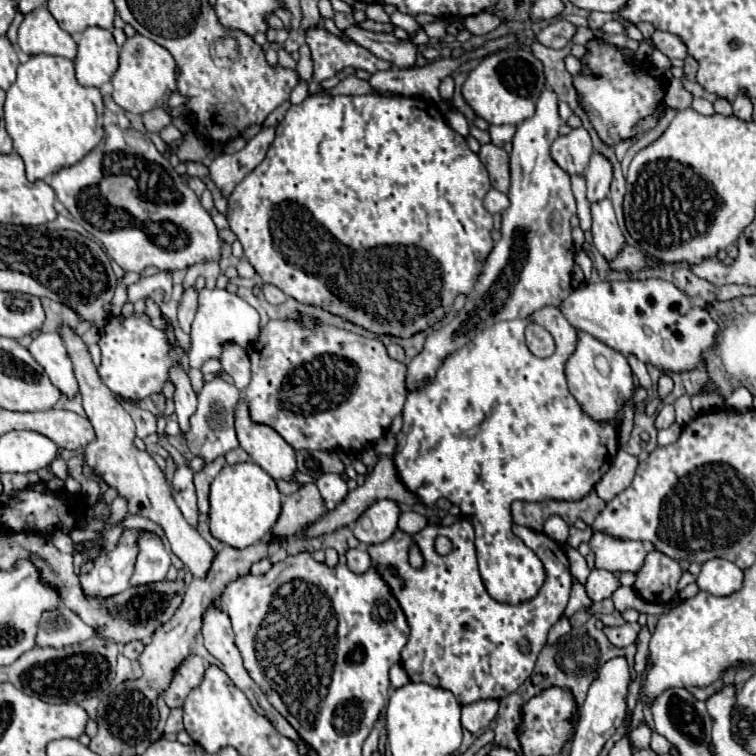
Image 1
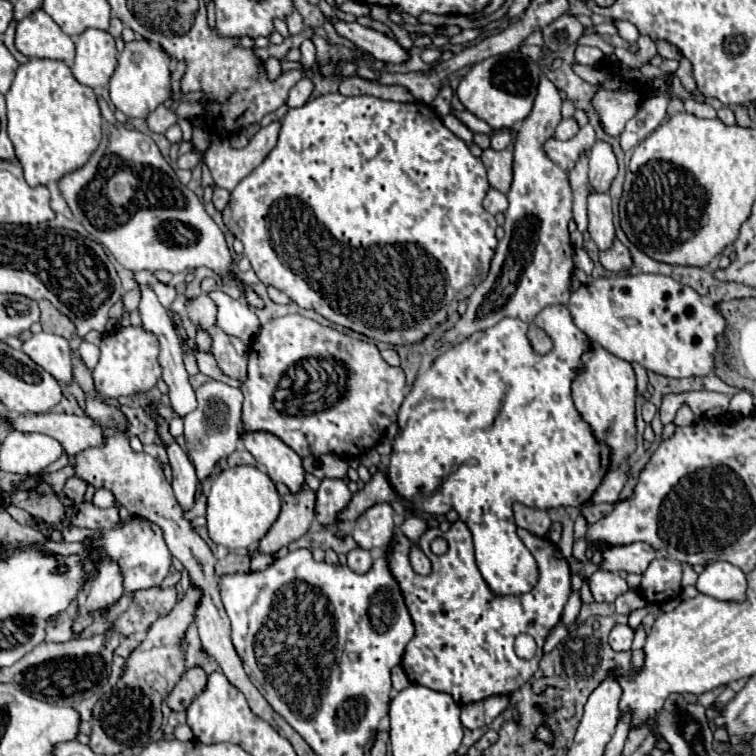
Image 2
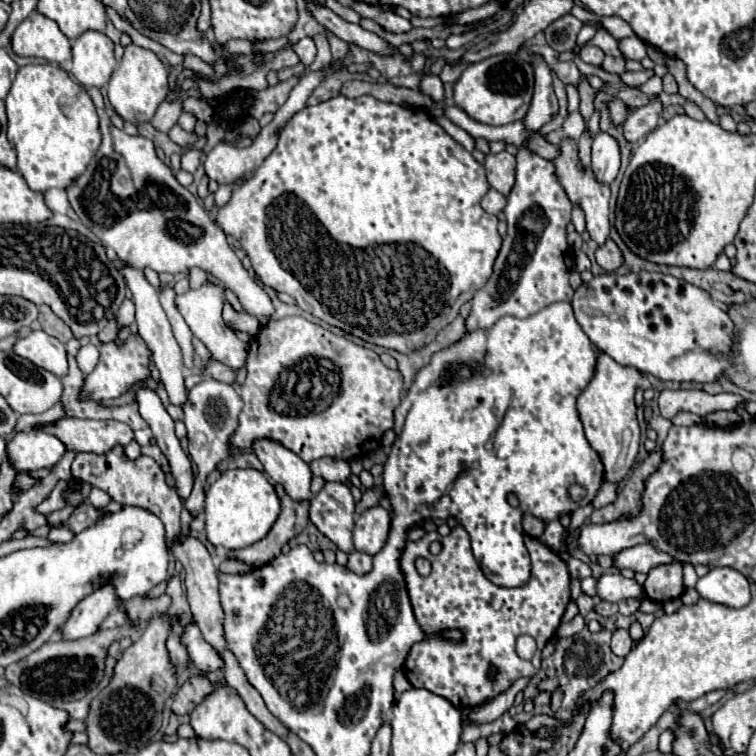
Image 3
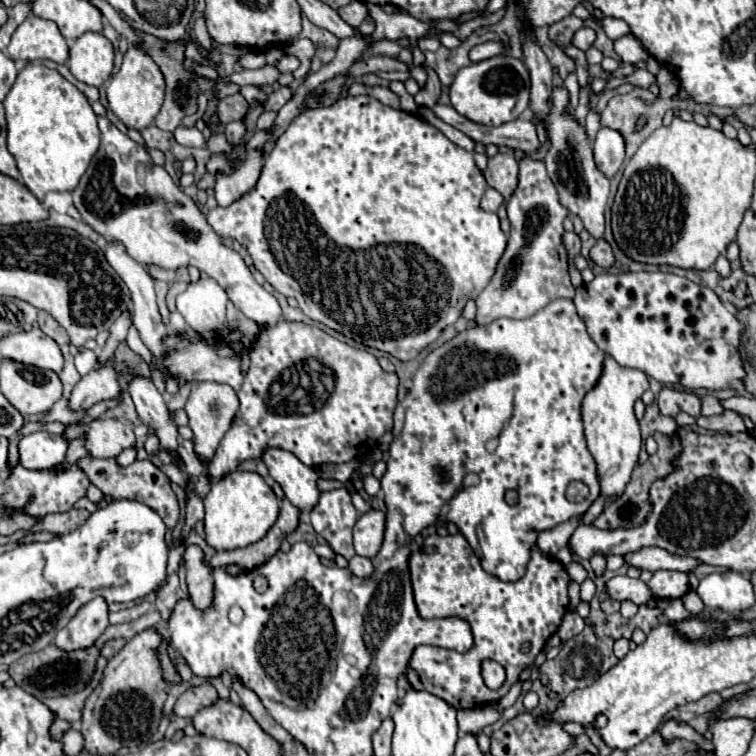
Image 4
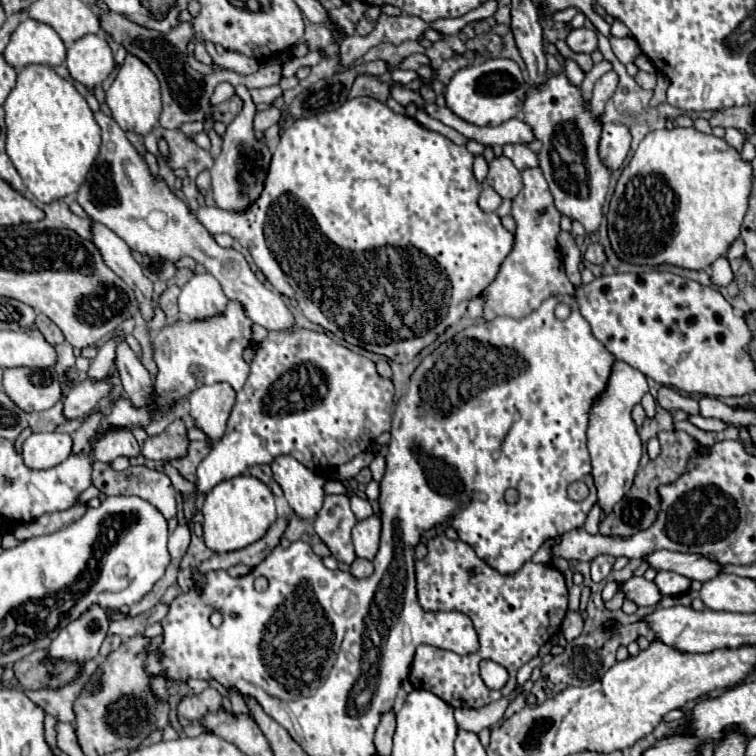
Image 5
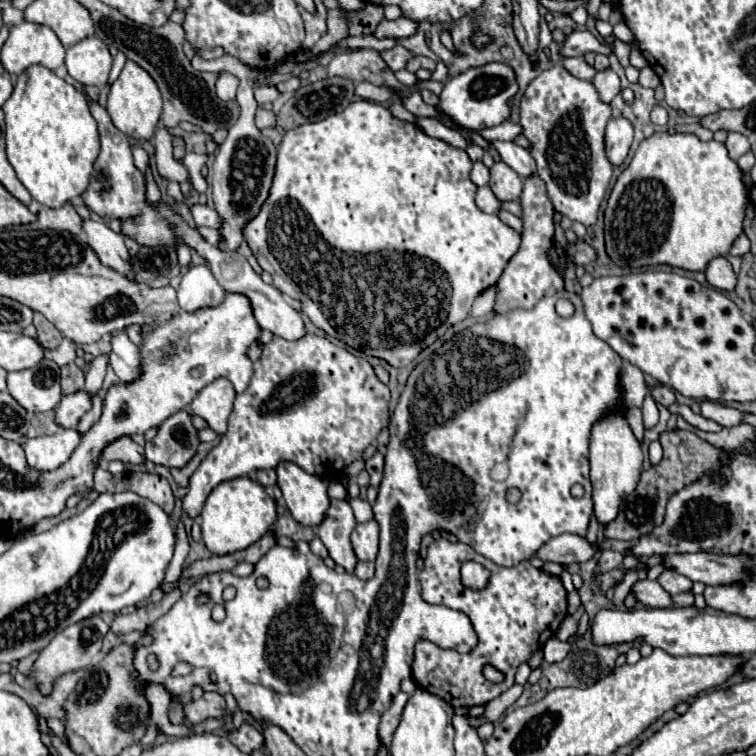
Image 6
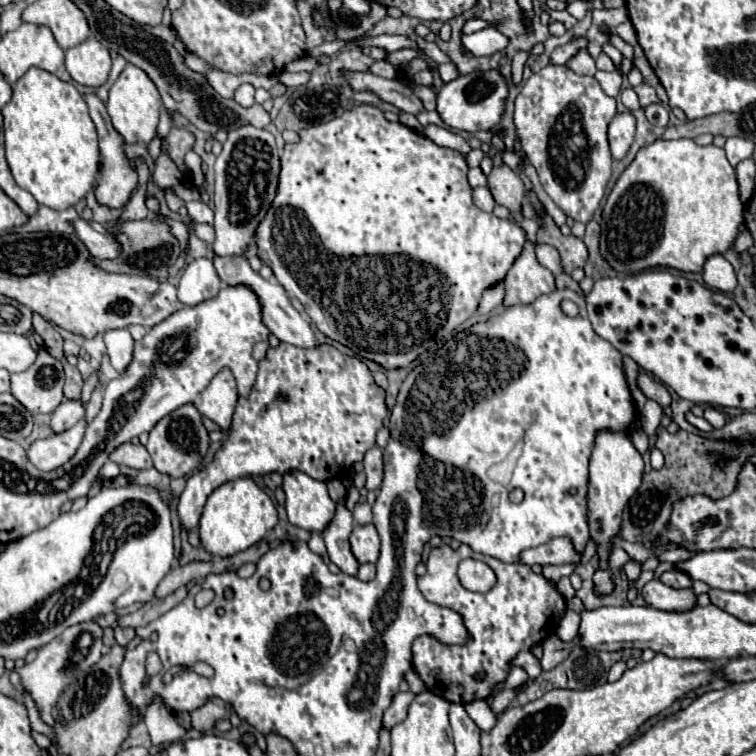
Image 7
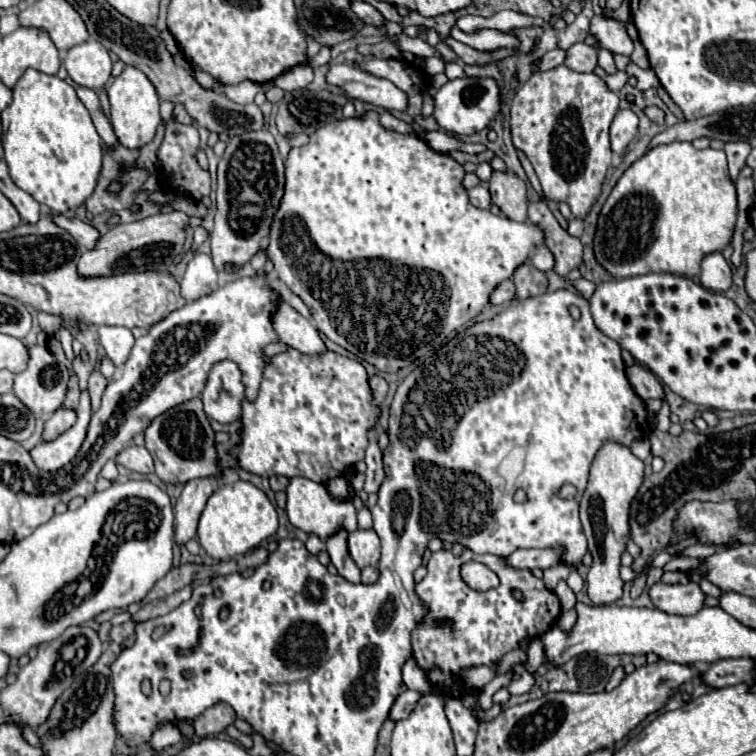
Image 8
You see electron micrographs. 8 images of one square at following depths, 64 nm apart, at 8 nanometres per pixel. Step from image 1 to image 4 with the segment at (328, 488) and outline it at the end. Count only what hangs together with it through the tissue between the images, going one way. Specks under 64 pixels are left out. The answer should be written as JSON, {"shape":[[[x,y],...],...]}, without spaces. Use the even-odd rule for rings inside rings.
{"shape":[[[346,488],[322,492],[318,504],[310,510],[314,530],[332,546],[336,554],[342,554],[346,560],[356,554],[352,546],[352,528],[356,518],[356,508]]]}

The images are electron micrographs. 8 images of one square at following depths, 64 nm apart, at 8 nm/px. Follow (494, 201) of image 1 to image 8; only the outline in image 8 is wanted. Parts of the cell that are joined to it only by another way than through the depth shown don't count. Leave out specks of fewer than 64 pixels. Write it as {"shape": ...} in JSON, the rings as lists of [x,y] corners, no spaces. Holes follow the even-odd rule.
{"shape":[[[478,184],[476,188],[468,190],[470,194],[470,202],[476,206],[476,208],[482,208],[482,210],[490,210],[492,206],[492,200],[490,200],[490,192],[484,184]]]}

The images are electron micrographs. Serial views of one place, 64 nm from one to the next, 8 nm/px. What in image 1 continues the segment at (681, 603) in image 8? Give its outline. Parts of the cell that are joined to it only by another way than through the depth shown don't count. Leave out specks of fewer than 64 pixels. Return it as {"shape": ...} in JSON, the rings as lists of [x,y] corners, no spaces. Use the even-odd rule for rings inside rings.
{"shape":[[[594,568],[594,570],[590,572],[588,580],[586,580],[586,592],[588,592],[588,596],[590,596],[594,602],[604,600],[604,598],[610,598],[612,592],[614,592],[618,586],[620,586],[620,582],[618,582],[618,578],[616,578],[612,572],[608,572],[608,570],[598,570],[598,568]]]}

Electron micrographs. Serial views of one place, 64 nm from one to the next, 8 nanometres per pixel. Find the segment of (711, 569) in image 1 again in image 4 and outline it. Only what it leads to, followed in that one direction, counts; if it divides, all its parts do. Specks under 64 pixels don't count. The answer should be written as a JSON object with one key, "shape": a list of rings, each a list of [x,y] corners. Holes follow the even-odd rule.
{"shape":[[[732,570],[708,574],[700,580],[696,592],[704,606],[712,610],[740,612],[754,604],[754,588],[748,576]]]}

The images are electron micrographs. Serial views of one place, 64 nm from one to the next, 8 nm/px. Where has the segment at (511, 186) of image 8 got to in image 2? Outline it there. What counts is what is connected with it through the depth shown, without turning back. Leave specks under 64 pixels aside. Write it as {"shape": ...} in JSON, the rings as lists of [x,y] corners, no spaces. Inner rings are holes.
{"shape":[[[486,148],[480,158],[488,170],[490,186],[506,194],[512,184],[512,154],[508,150],[496,152],[492,148]]]}

